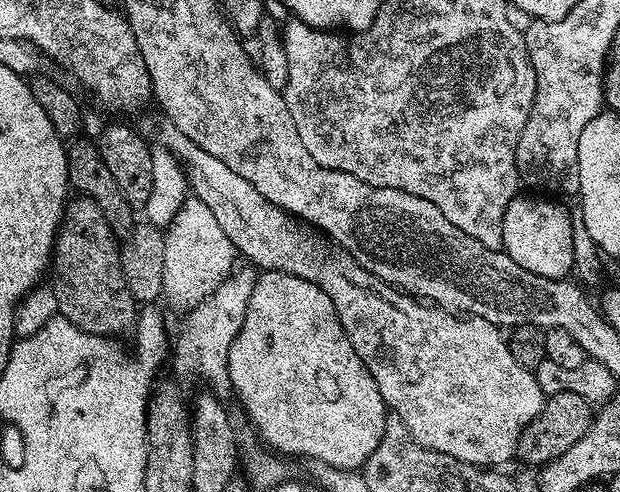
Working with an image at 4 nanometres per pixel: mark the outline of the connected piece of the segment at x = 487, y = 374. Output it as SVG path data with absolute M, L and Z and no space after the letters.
M169 125L163 127L161 146L172 152L182 164L193 198L204 201L204 205L212 209L220 229L228 233L228 241L232 241L235 252L241 258L243 255L246 258L243 260L249 261L255 268L283 271L304 281L312 281L324 289L328 297L332 297L332 305L336 305L340 325L344 325L344 333L348 333L352 349L356 349L360 361L364 361L368 373L372 373L387 408L410 430L419 445L436 453L448 453L448 457L456 457L473 467L487 469L501 468L501 463L515 458L520 433L524 433L526 426L540 413L544 396L537 374L524 369L524 365L513 359L503 328L492 321L443 311L437 305L419 301L413 295L390 287L380 277L368 273L368 269L359 265L327 236L316 233L315 228L289 215L283 207L272 205L272 201L244 181L240 173L232 173L224 161L212 157L212 153L204 153L204 149L188 141L180 129Z

